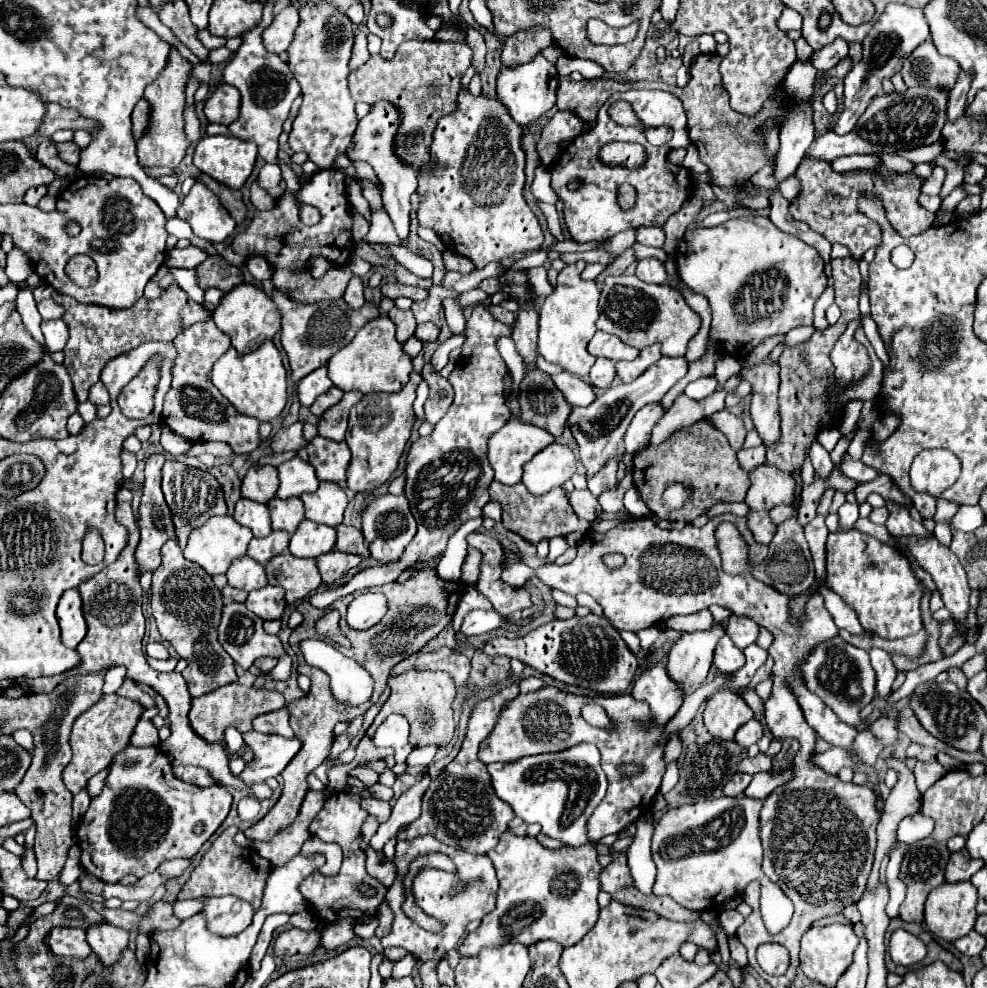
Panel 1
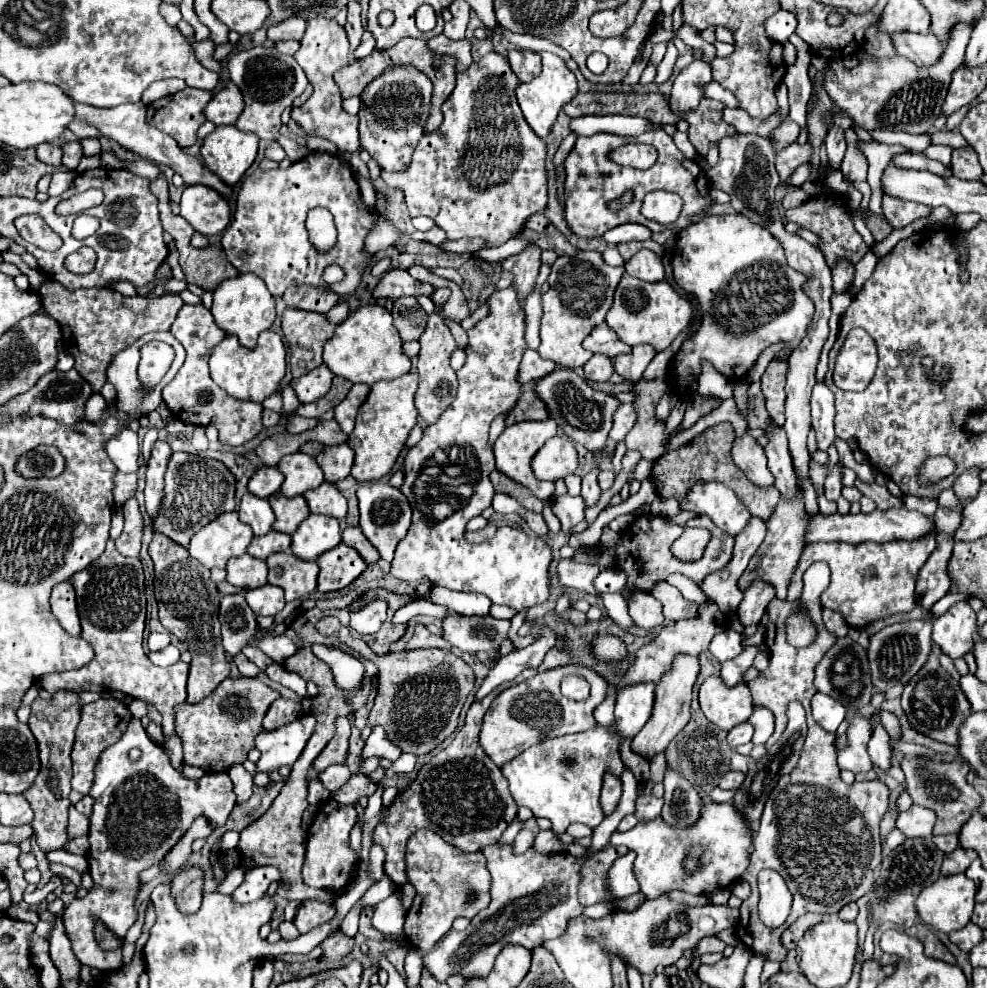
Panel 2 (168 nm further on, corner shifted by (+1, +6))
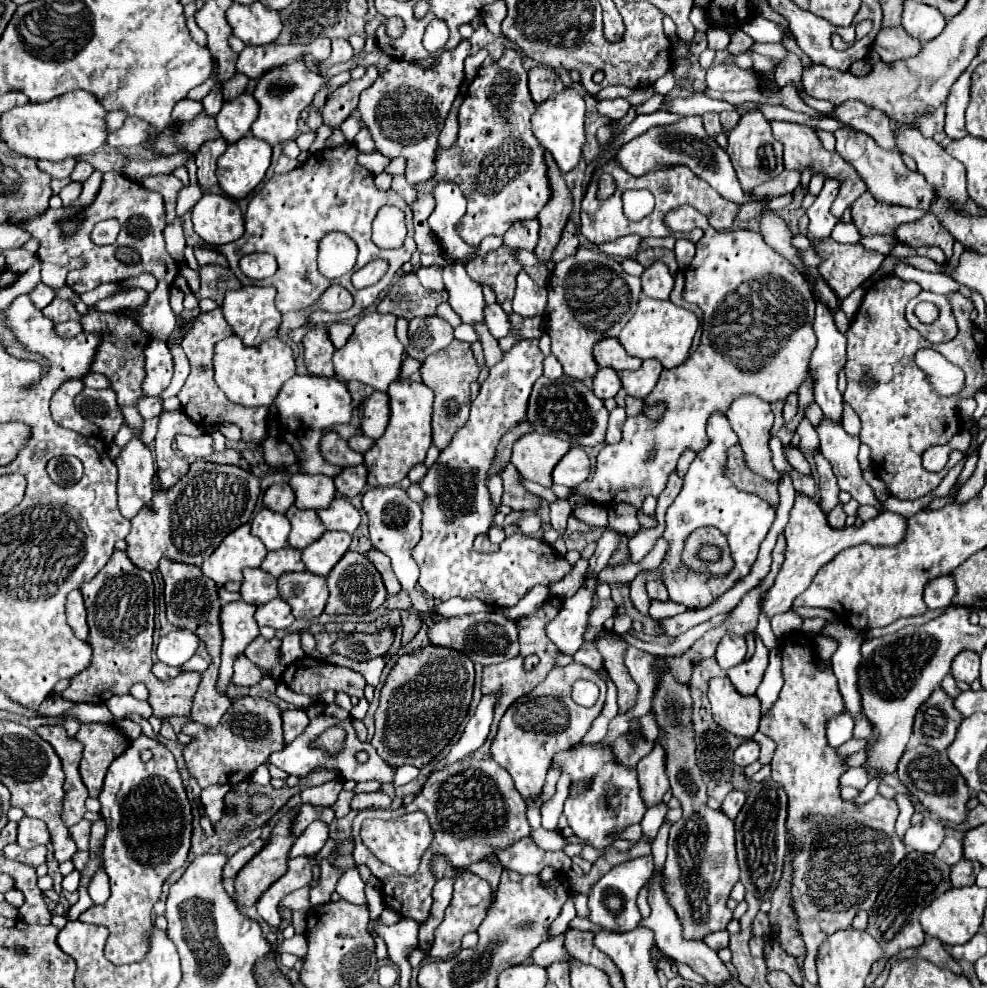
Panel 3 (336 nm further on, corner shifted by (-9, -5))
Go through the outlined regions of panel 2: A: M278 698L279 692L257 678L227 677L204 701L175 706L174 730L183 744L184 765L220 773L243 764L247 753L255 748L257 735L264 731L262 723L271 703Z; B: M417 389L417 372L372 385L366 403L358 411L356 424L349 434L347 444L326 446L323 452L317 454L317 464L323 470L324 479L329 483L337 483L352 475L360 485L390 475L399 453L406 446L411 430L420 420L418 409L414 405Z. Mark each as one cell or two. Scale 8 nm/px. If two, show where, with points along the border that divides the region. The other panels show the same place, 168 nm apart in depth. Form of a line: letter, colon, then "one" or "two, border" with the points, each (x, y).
A: one
B: two, border (347, 443), (354, 454), (350, 474)

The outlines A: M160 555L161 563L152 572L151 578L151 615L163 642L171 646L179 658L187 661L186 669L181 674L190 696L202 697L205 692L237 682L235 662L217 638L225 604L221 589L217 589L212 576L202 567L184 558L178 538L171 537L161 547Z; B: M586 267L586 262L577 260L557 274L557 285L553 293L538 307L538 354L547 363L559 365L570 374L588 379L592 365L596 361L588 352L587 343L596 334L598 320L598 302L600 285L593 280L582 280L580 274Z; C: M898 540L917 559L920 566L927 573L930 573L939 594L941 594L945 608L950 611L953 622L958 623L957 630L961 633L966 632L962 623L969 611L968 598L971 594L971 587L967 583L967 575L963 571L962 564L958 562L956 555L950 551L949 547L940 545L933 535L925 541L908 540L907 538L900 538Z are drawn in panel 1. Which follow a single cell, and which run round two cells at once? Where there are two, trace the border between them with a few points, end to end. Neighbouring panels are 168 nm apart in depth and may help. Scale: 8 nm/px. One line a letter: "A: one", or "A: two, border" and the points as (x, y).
A: one
B: one
C: one

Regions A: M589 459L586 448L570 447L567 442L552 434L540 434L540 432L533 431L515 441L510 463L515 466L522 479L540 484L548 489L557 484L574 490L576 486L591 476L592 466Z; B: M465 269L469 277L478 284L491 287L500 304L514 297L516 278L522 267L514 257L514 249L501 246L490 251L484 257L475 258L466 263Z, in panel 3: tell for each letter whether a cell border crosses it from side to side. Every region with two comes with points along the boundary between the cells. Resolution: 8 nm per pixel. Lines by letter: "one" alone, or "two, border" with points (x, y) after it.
A: two, border (570, 447), (551, 470), (551, 480), (554, 483)
B: one

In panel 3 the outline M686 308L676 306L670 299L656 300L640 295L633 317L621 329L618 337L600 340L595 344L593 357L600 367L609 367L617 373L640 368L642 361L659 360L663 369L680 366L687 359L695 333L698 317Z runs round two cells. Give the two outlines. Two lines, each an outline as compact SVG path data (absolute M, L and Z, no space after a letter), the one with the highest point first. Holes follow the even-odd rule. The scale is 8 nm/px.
M640 295L633 317L618 334L619 342L625 351L641 361L659 360L663 369L680 366L687 359L695 333L699 328L698 317L686 308L676 306L670 299L656 300Z
M618 337L600 340L595 344L593 357L600 367L609 367L617 373L640 368L642 361L625 351Z

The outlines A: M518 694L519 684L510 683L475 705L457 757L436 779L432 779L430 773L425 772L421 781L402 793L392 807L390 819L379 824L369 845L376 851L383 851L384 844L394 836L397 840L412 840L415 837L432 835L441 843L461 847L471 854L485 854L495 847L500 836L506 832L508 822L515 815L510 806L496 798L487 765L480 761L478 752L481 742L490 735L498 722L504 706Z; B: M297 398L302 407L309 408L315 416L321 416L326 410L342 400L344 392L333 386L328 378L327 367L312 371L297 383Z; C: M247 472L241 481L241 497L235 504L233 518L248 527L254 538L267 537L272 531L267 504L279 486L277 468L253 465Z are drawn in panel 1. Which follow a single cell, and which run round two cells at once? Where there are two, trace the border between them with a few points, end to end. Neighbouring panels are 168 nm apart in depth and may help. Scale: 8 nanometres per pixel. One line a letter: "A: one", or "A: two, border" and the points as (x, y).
A: two, border (431, 778), (429, 786), (421, 799), (420, 813), (395, 836)
B: two, border (333, 386), (320, 394), (309, 408)
C: two, border (241, 496), (247, 496), (266, 504)

